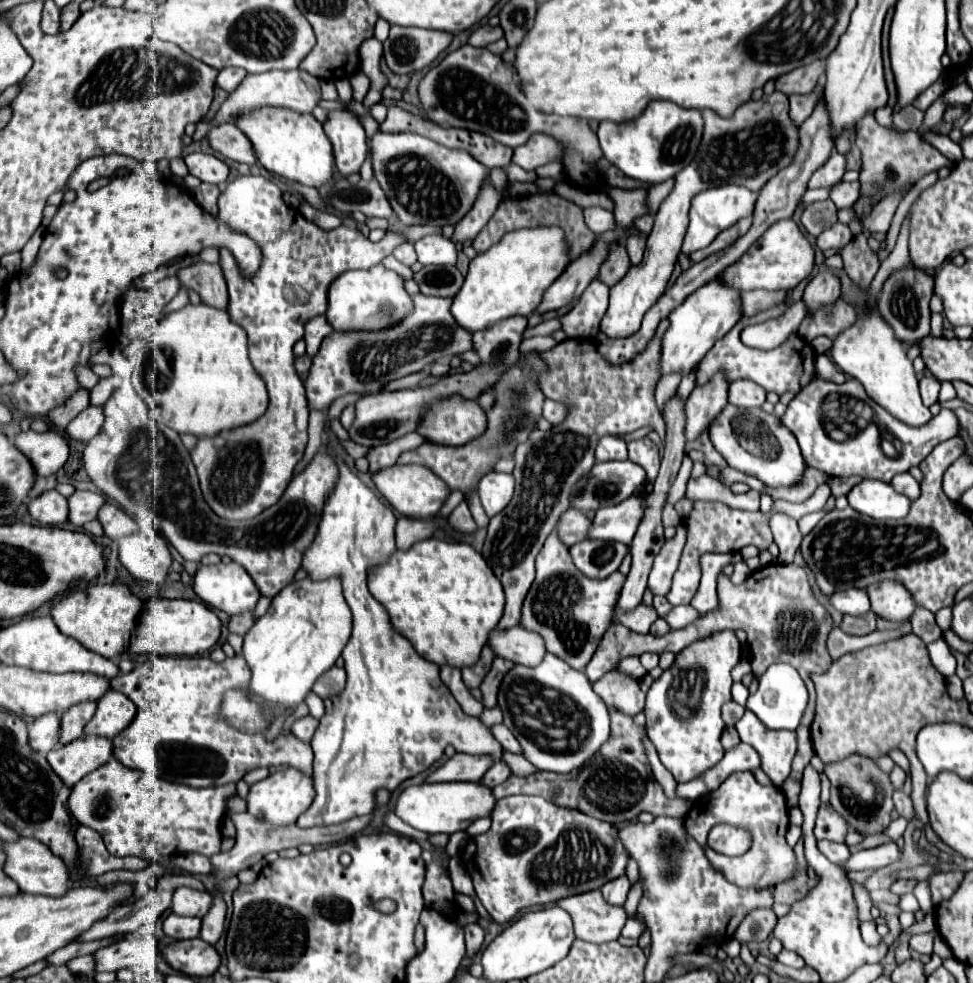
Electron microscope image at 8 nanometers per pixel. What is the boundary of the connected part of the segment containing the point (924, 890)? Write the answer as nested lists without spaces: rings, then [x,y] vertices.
[[[919,881],[915,887],[915,897],[923,909],[923,913],[931,913],[933,911],[933,903],[931,903],[931,891],[929,891],[929,881]]]

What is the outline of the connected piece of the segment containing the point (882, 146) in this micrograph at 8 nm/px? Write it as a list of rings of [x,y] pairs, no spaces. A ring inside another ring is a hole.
[[[867,115],[855,135],[855,145],[861,151],[861,173],[859,173],[859,183],[861,183],[861,197],[869,197],[871,205],[877,205],[887,197],[887,193],[895,193],[903,181],[919,181],[931,171],[939,171],[941,167],[953,169],[955,163],[949,161],[945,155],[941,155],[933,145],[923,141],[917,131],[905,131],[905,133],[893,133],[885,127],[881,127],[873,115]]]

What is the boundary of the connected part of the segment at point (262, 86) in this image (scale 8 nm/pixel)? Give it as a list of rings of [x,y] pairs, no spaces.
[[[301,69],[267,71],[267,73],[261,73],[261,75],[247,75],[245,81],[239,85],[239,89],[233,91],[229,95],[229,99],[223,103],[217,117],[213,121],[209,121],[207,127],[205,127],[205,123],[199,123],[199,129],[201,129],[201,135],[205,135],[211,127],[221,125],[221,123],[233,123],[239,113],[249,111],[249,109],[257,109],[257,107],[263,107],[263,105],[287,107],[287,109],[293,109],[293,111],[299,111],[299,113],[311,113],[319,105],[319,101],[321,101],[319,79],[301,71]]]

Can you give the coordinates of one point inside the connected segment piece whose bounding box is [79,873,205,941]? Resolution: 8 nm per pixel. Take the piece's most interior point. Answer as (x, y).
(144, 911)

